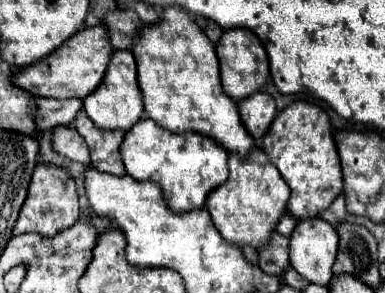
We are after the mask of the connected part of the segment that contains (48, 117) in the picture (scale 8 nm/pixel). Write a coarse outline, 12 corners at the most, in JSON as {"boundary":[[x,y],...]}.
{"boundary":[[35,99],[37,129],[69,125],[81,99]]}

